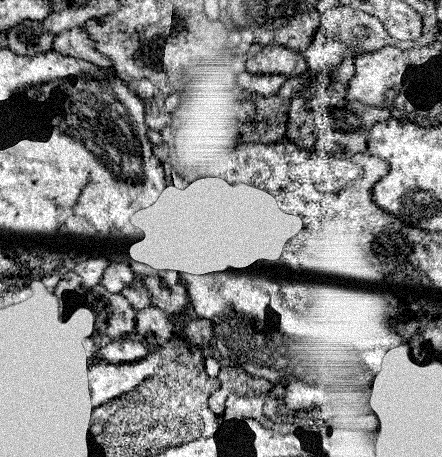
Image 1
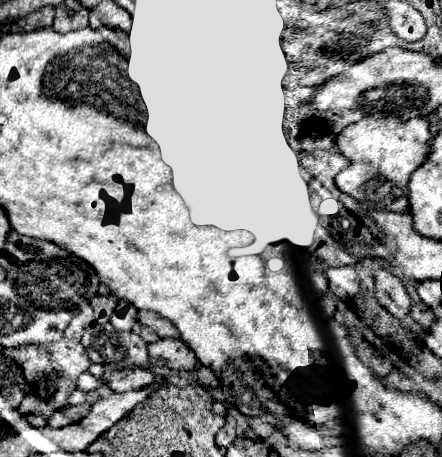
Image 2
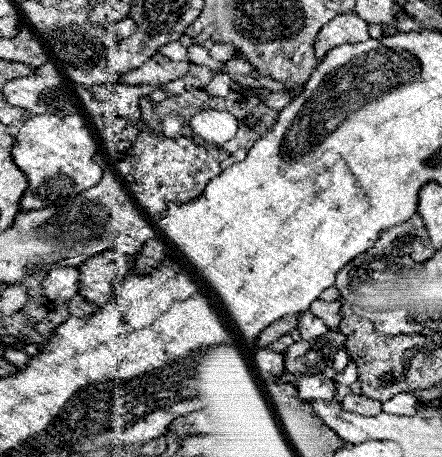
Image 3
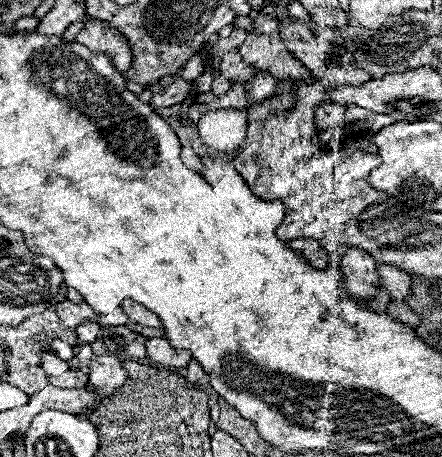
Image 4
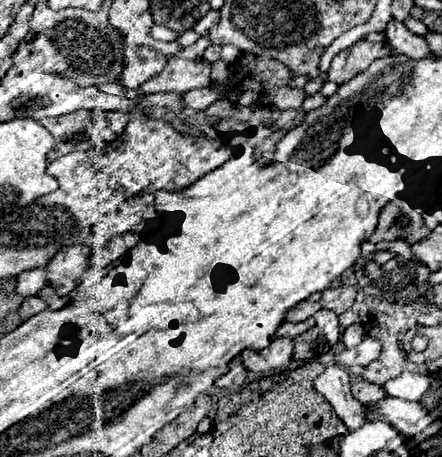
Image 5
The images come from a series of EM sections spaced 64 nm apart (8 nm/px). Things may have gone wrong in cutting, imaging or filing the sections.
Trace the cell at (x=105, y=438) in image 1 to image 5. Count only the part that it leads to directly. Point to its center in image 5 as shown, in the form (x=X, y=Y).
(x=276, y=432)

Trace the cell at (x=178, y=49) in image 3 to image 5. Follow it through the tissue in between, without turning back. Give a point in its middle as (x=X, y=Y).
(x=130, y=14)

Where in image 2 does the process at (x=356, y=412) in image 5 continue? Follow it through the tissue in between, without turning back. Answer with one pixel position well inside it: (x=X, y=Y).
(x=124, y=380)

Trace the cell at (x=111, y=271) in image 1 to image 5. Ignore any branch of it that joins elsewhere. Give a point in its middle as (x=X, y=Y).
(x=327, y=322)

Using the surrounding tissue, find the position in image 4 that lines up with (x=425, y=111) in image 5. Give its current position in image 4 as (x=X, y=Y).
(x=22, y=110)

